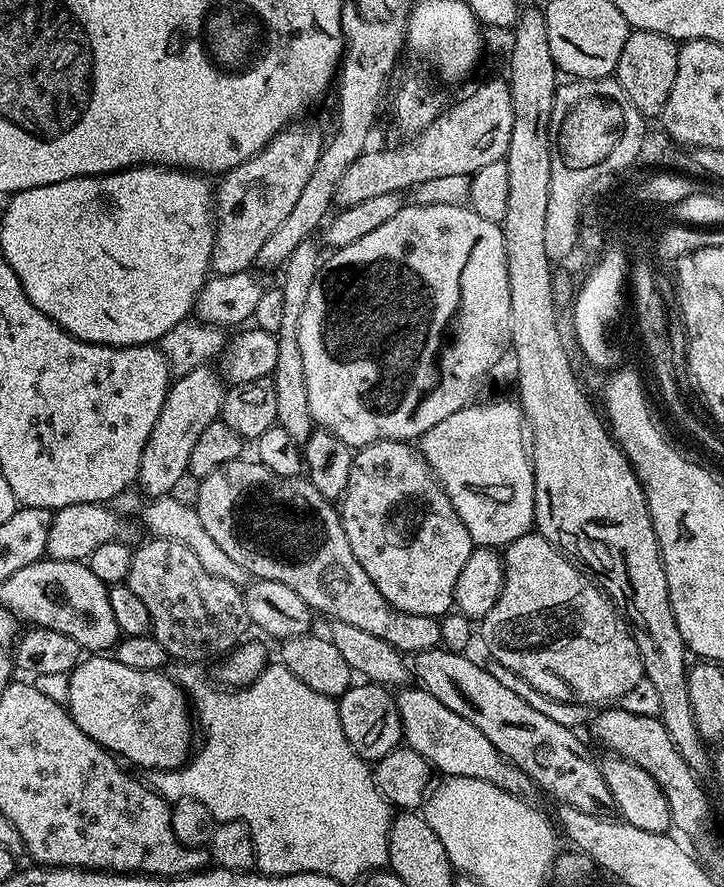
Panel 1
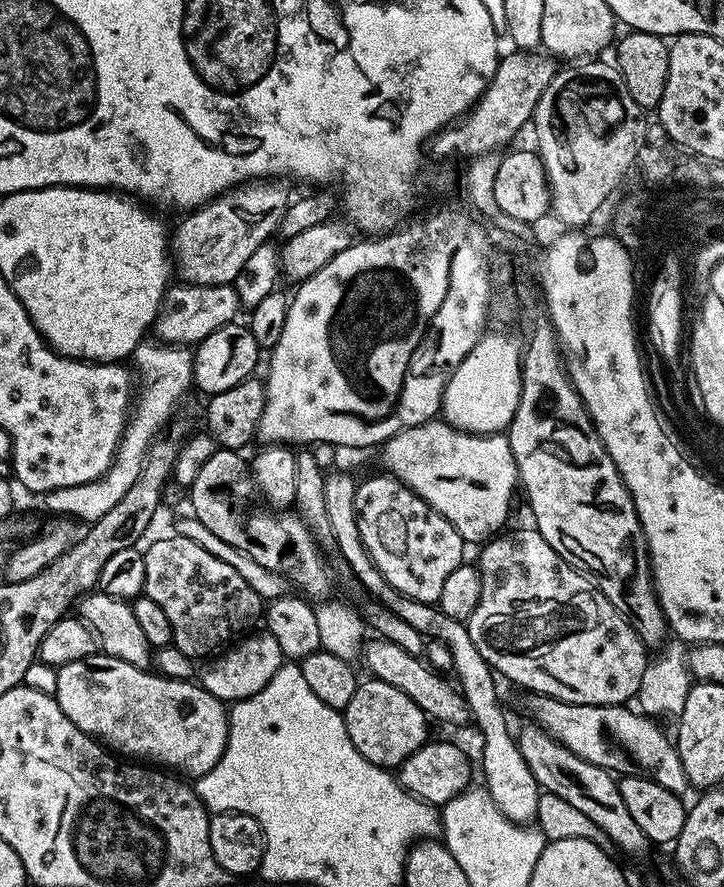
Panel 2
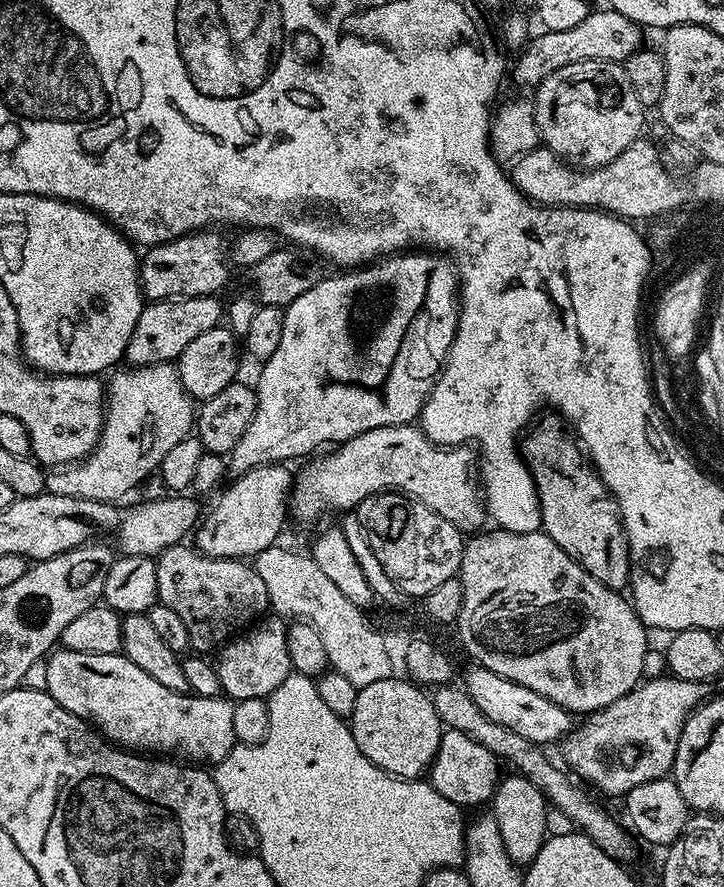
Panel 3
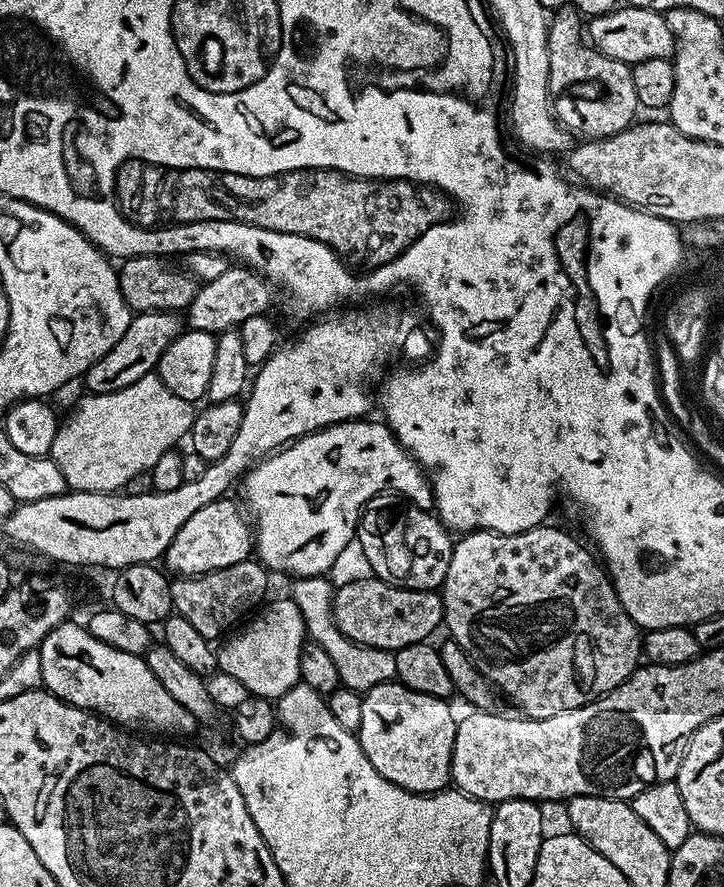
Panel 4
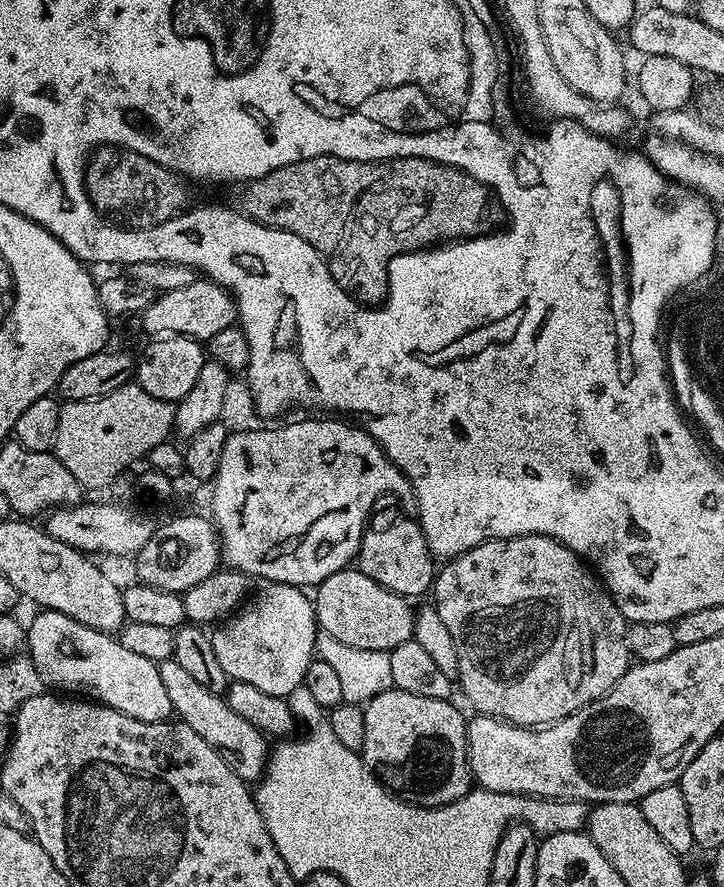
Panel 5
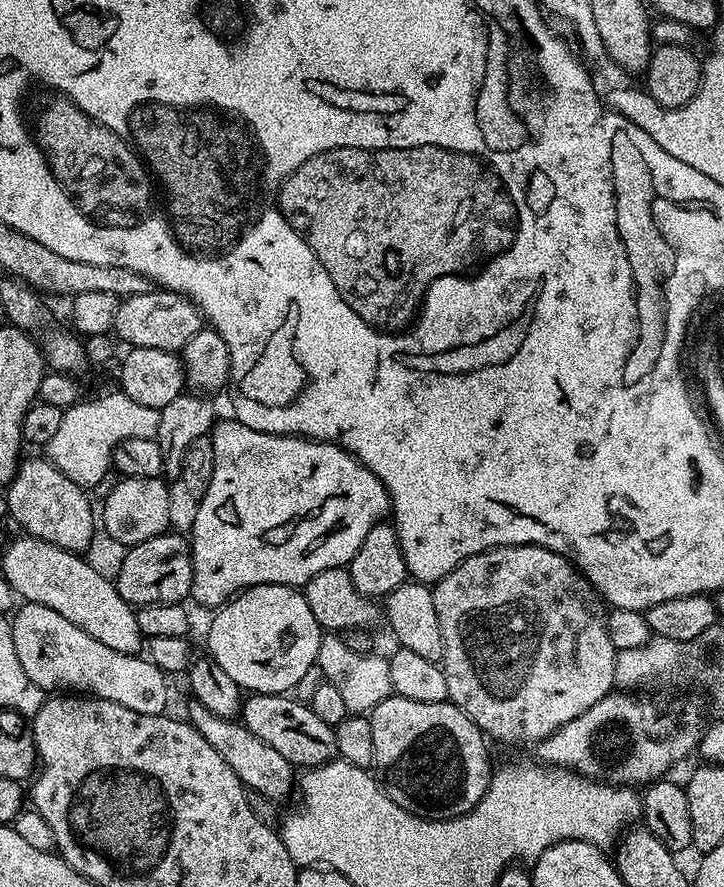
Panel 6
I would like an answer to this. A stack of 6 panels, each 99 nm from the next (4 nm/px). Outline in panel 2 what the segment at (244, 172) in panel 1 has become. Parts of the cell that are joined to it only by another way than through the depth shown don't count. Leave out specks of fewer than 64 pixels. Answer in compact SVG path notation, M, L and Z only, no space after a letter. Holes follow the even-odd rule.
M276 178L263 180L246 180L230 188L220 196L215 196L208 204L201 208L189 211L188 216L181 222L170 236L170 256L174 261L174 272L185 284L197 284L198 286L222 286L223 284L235 285L238 273L242 266L258 250L258 246L269 243L274 233L282 222L282 214L286 214L290 203L290 195L283 188L281 181Z

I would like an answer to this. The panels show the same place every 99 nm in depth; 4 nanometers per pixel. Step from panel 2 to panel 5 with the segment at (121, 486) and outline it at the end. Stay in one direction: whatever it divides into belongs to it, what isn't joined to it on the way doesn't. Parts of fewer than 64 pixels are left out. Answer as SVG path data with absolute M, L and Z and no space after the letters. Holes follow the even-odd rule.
M129 382L124 384L114 394L106 394L97 400L70 400L61 403L60 417L58 418L58 442L54 455L74 474L74 478L80 483L81 489L100 488L107 489L109 482L116 474L133 467L135 460L143 461L154 446L165 443L168 435L173 435L176 423L175 407L167 400L159 400L146 390L142 390L139 384Z

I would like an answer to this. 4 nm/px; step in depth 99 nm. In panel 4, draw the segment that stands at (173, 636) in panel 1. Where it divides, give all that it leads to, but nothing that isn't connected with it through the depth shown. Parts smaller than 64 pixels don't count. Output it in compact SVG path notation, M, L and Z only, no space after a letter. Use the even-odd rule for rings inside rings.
M252 558L201 576L182 576L172 580L172 607L175 615L186 618L186 622L190 622L190 626L194 626L202 638L216 642L265 603L268 576L270 577L269 569Z

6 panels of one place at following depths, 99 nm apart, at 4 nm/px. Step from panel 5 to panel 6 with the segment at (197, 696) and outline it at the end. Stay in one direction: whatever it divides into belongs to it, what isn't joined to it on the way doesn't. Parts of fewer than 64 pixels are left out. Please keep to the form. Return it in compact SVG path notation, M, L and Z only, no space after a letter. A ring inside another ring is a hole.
M195 702L189 705L186 713L188 723L198 730L198 734L202 734L202 738L206 738L206 742L210 742L210 746L214 746L214 750L218 750L218 754L222 754L226 766L230 766L230 770L238 774L249 792L262 794L273 802L281 802L280 800L286 799L291 792L293 795L297 769L290 762L286 762L286 758L282 758L282 754L278 754L274 746L262 742L262 738L257 738L255 734L250 734L248 727L239 719L227 720Z

